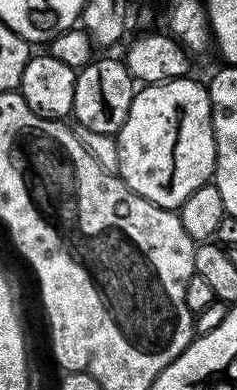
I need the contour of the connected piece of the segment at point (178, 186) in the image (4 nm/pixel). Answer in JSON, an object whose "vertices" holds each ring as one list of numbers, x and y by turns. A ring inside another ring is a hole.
{"vertices":[[173,78,168,82,162,82,156,86,142,87,140,91,134,95,129,116,125,119,125,124,120,132,116,133,115,136,115,141,117,140,116,175,120,176,129,189,135,194,139,194,145,200,150,200,155,206,168,208,170,210,180,209,181,204,187,202,187,198,191,198,191,194,195,194,195,190,199,190,203,187,206,181,212,177,213,170,217,167,217,139,213,137,213,125,207,119,207,113,211,108,207,99,207,92,202,85,200,88,195,81,189,79,190,78],[184,104,193,112,184,112,184,110,181,109],[148,116,153,120,158,119,157,125,153,128,153,132,158,136,158,140,150,142,149,156,153,160,161,161,150,170,149,176,141,176,145,172,145,168,140,164,140,160,145,156,145,152,141,147,145,144,145,119,147,119]]}

